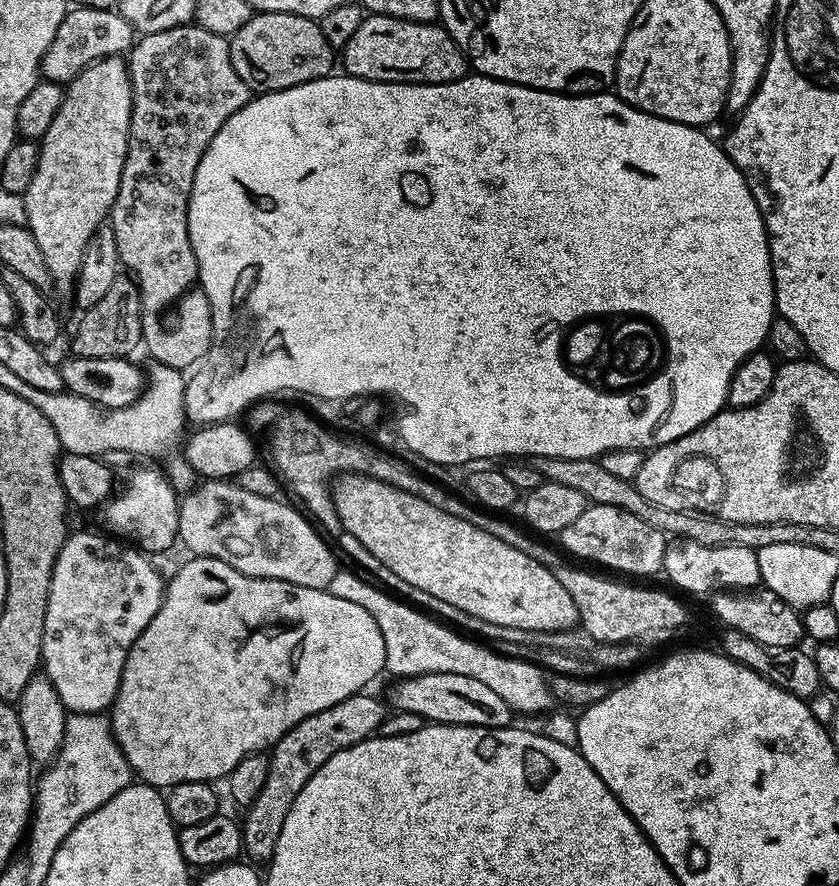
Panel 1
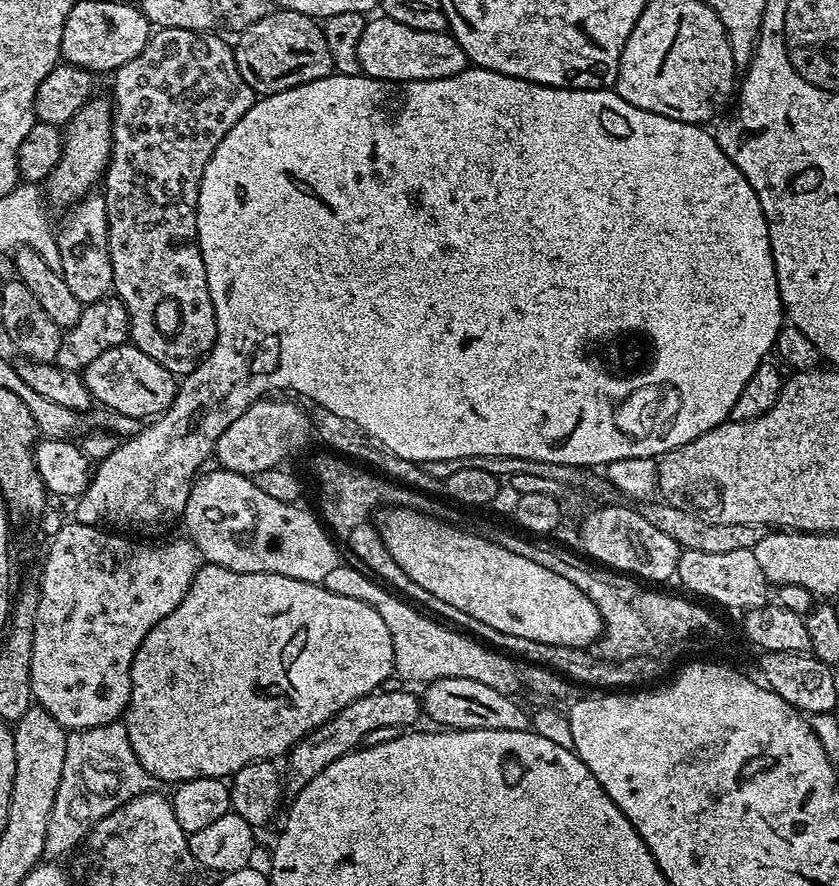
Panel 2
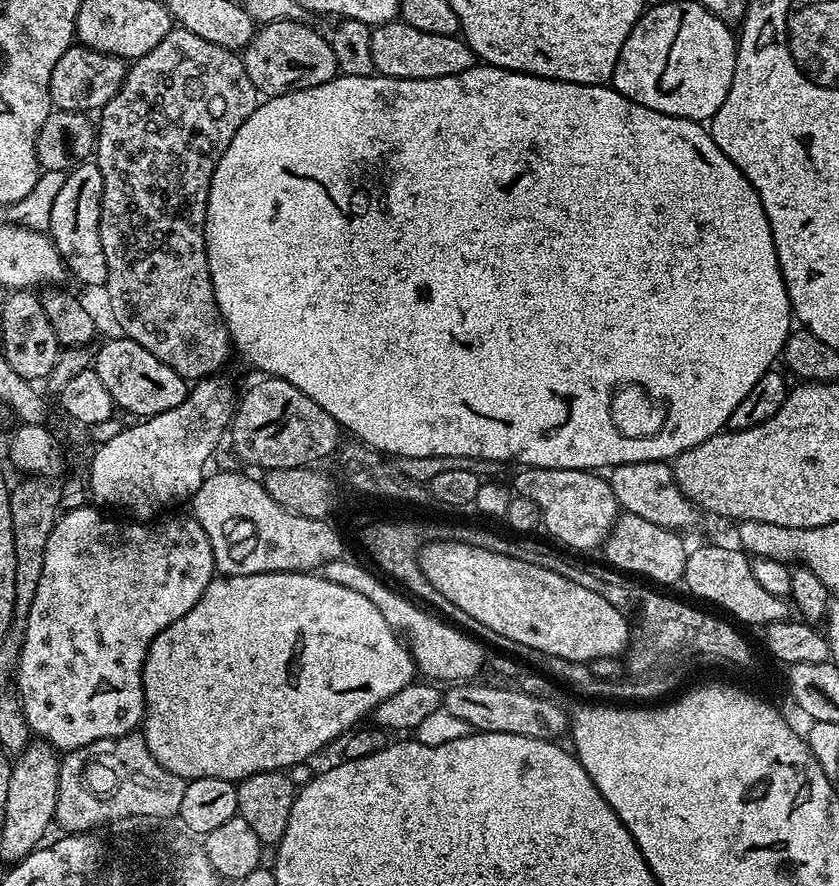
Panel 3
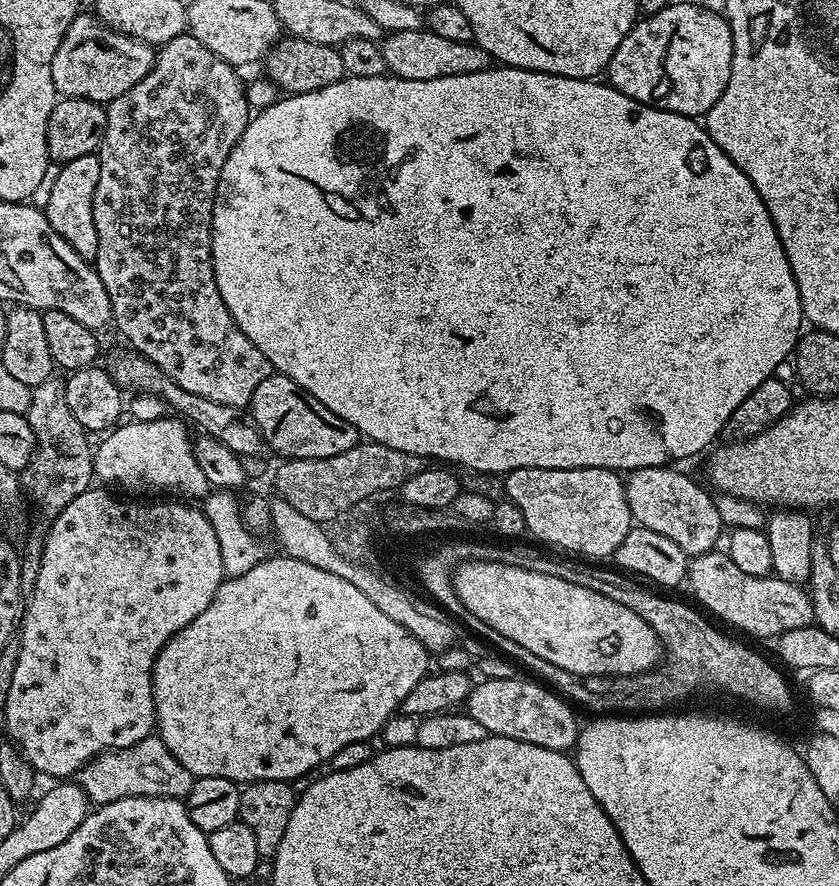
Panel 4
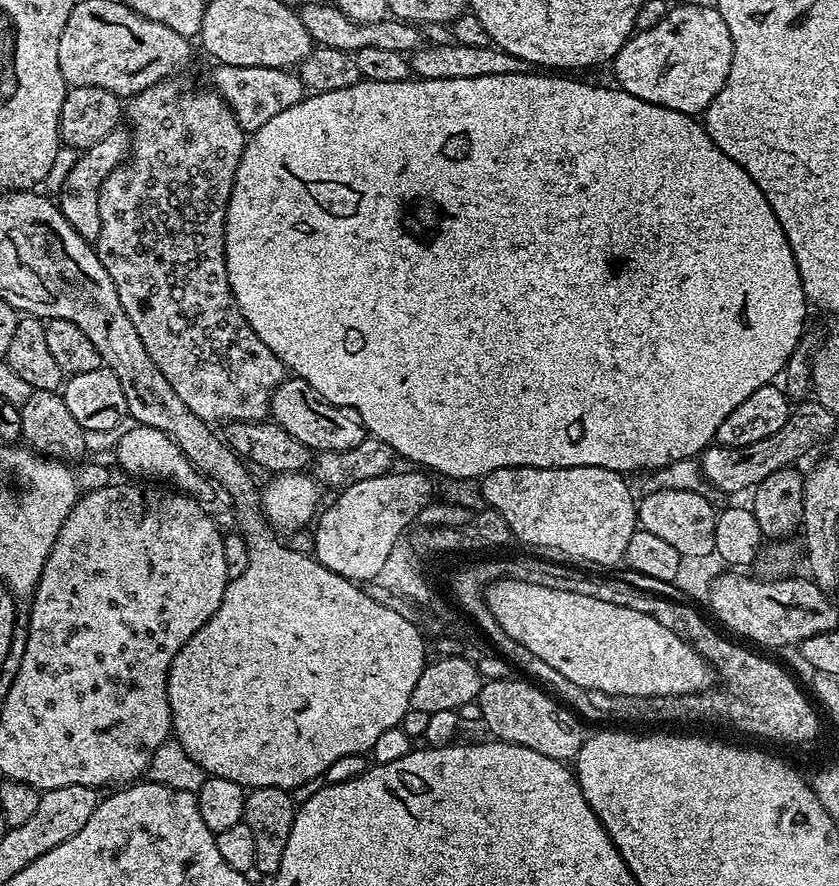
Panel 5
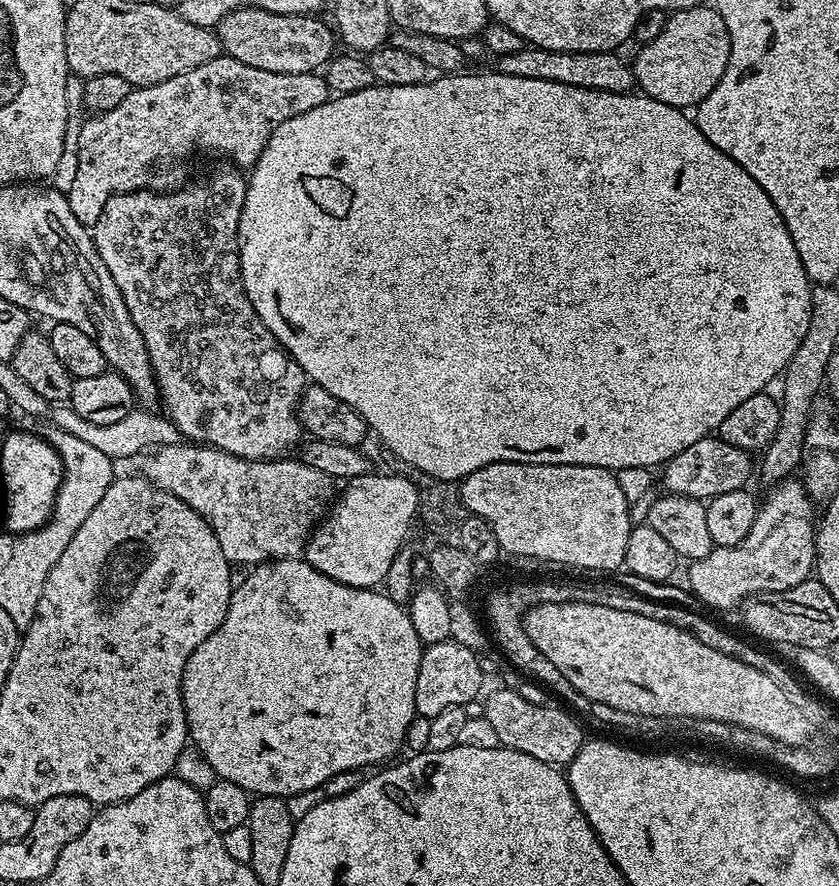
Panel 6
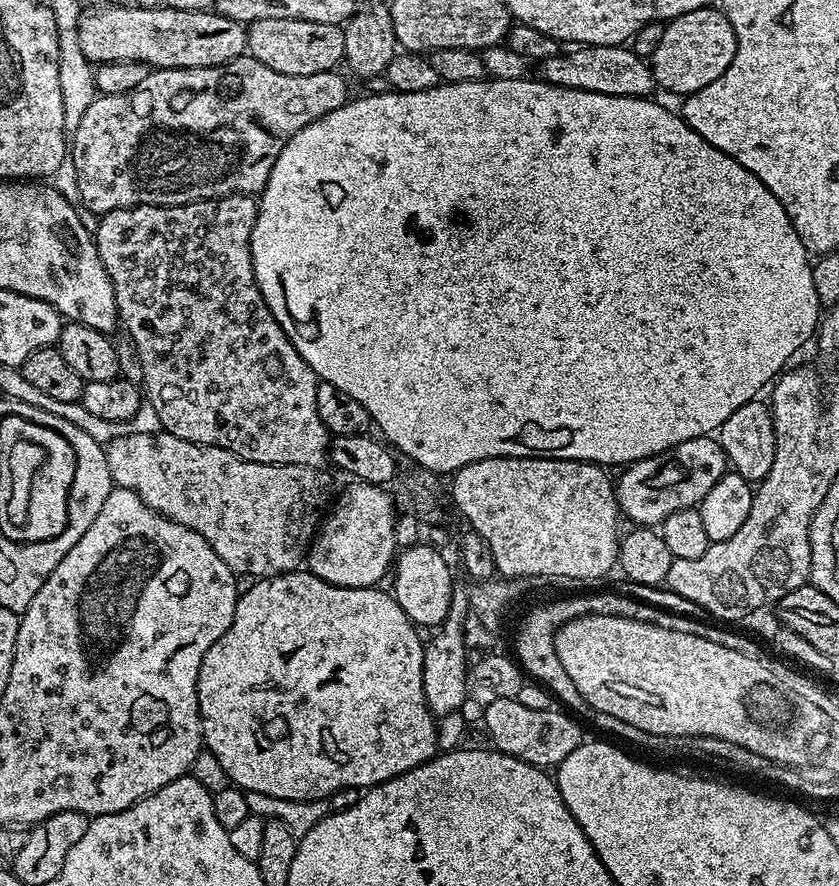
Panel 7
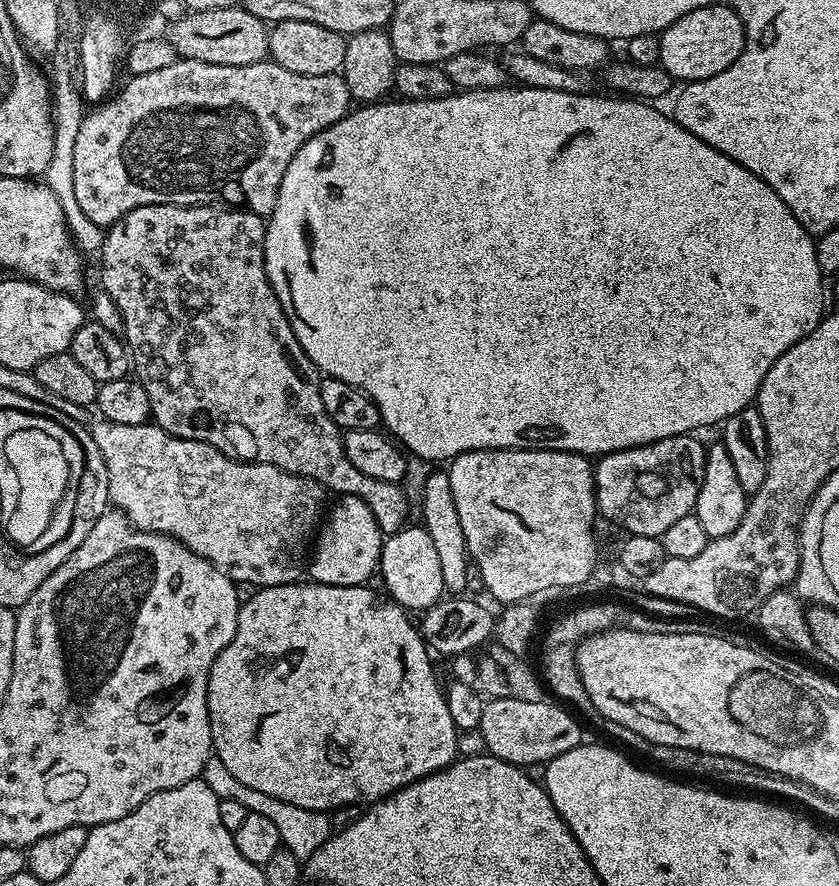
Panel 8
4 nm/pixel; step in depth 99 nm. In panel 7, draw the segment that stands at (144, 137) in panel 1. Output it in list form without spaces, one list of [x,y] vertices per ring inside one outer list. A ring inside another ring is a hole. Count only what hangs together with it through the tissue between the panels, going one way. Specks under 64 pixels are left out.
[[[233,194],[219,196],[217,200],[199,200],[193,204],[161,206],[149,202],[137,204],[135,208],[119,208],[113,212],[103,213],[99,217],[100,225],[94,228],[96,249],[102,258],[102,266],[106,266],[106,274],[114,286],[119,323],[123,331],[133,340],[141,359],[142,378],[144,379],[143,395],[146,397],[146,403],[154,406],[154,411],[158,413],[158,422],[163,431],[174,434],[186,442],[225,448],[233,452],[235,456],[241,456],[250,462],[293,464],[294,466],[323,469],[329,459],[330,433],[318,414],[316,375],[314,370],[310,370],[302,354],[298,354],[290,338],[286,338],[274,314],[270,314],[270,306],[266,306],[266,302],[260,297],[258,282],[252,273],[250,234],[254,230],[257,203],[256,196]]]

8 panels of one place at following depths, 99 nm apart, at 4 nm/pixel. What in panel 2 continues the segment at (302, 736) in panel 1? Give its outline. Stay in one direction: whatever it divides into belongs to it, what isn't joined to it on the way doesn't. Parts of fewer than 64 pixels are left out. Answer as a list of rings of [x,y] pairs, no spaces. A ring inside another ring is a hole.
[[[389,687],[377,690],[362,698],[352,700],[350,706],[343,708],[334,718],[330,718],[322,726],[313,728],[297,742],[286,754],[288,769],[282,772],[282,788],[289,797],[298,795],[330,762],[342,758],[348,752],[355,752],[371,737],[374,730],[383,730],[385,726],[394,726],[401,730],[413,727],[416,719],[422,716],[422,700],[412,692],[403,692],[400,688]],[[388,691],[389,692],[384,692]],[[365,739],[365,740],[364,740]]]

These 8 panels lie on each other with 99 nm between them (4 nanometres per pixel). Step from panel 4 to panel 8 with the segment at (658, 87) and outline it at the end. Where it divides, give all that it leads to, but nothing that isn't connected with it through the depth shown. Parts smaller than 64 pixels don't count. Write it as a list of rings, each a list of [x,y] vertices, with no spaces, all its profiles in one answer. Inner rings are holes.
[[[714,2],[710,6],[694,10],[659,33],[659,65],[671,74],[673,81],[691,82],[722,74],[722,70],[726,70],[726,66],[730,66],[742,54],[744,23],[735,8],[724,4]]]

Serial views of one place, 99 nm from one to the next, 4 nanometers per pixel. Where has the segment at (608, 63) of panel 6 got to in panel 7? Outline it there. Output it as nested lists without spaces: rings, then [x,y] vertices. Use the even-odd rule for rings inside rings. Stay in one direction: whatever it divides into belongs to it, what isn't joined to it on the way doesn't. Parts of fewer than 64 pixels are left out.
[[[611,44],[610,46],[576,46],[561,51],[559,56],[539,61],[539,79],[545,84],[562,86],[570,90],[586,90],[594,94],[611,96],[642,96],[645,98],[657,91],[658,85],[652,73],[651,63],[645,57],[632,52],[631,47]]]

